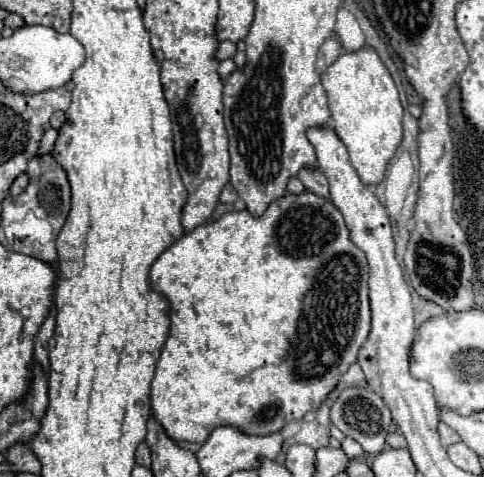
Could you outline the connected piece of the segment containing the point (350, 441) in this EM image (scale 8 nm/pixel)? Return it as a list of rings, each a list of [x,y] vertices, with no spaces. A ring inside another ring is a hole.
[[[344,438],[344,440],[342,440],[342,450],[346,452],[348,458],[358,458],[358,456],[364,454],[362,446],[360,446],[354,438]]]

